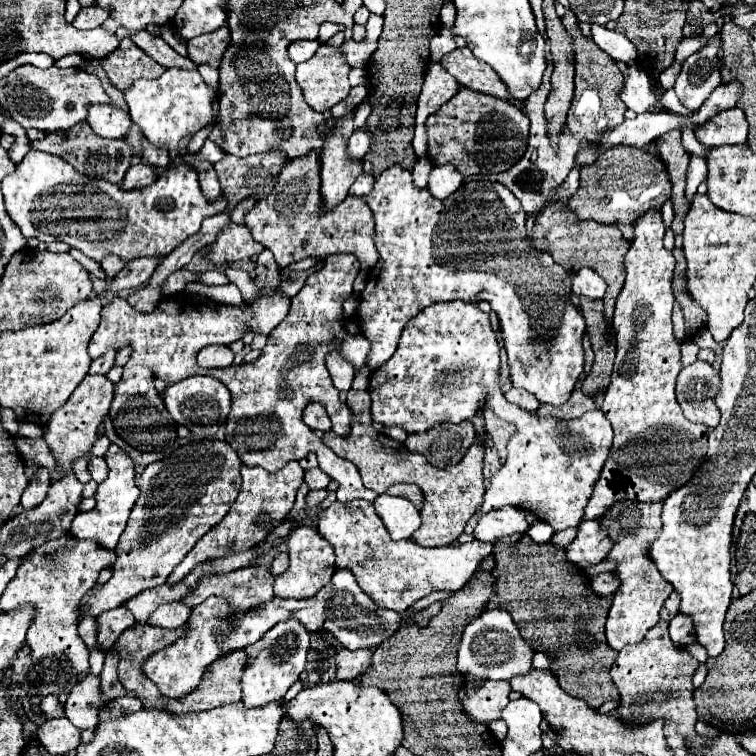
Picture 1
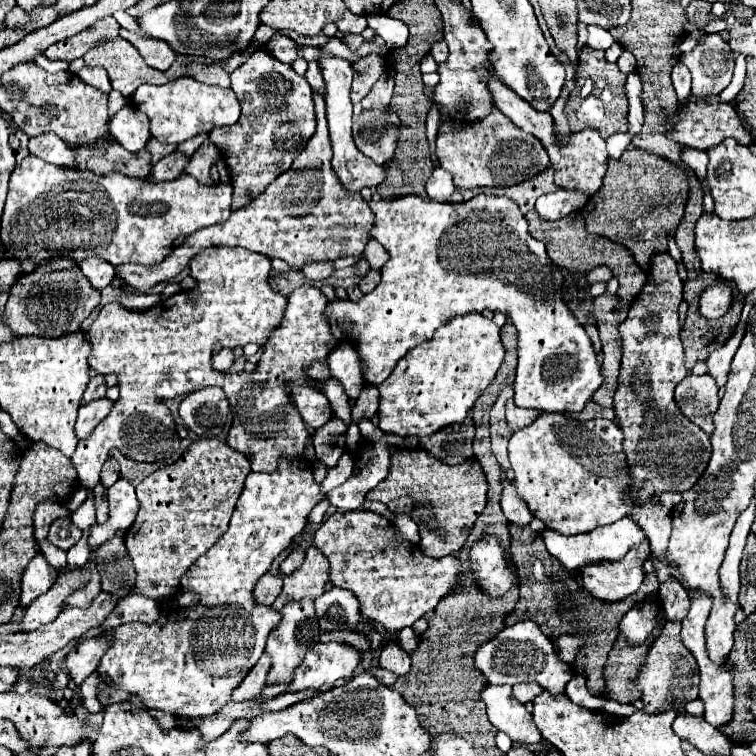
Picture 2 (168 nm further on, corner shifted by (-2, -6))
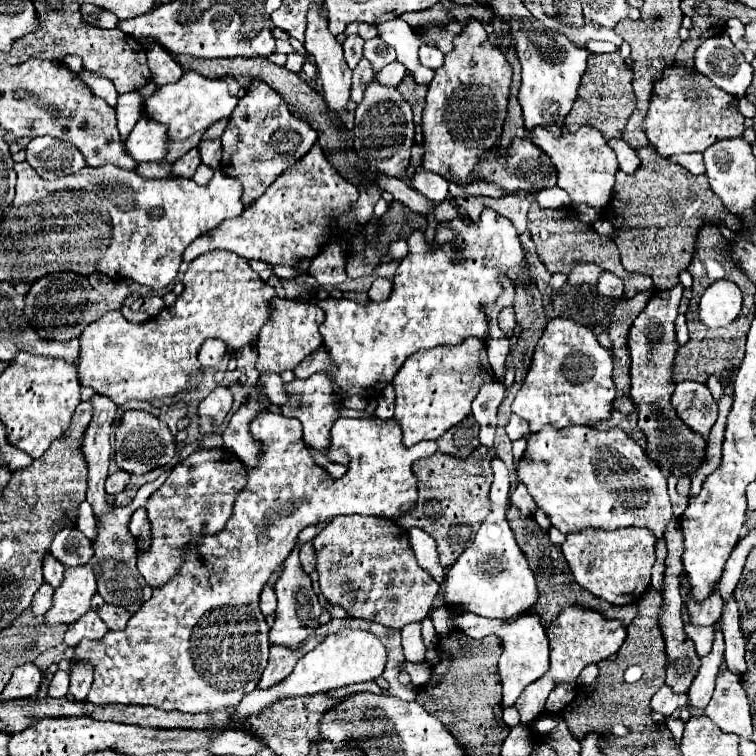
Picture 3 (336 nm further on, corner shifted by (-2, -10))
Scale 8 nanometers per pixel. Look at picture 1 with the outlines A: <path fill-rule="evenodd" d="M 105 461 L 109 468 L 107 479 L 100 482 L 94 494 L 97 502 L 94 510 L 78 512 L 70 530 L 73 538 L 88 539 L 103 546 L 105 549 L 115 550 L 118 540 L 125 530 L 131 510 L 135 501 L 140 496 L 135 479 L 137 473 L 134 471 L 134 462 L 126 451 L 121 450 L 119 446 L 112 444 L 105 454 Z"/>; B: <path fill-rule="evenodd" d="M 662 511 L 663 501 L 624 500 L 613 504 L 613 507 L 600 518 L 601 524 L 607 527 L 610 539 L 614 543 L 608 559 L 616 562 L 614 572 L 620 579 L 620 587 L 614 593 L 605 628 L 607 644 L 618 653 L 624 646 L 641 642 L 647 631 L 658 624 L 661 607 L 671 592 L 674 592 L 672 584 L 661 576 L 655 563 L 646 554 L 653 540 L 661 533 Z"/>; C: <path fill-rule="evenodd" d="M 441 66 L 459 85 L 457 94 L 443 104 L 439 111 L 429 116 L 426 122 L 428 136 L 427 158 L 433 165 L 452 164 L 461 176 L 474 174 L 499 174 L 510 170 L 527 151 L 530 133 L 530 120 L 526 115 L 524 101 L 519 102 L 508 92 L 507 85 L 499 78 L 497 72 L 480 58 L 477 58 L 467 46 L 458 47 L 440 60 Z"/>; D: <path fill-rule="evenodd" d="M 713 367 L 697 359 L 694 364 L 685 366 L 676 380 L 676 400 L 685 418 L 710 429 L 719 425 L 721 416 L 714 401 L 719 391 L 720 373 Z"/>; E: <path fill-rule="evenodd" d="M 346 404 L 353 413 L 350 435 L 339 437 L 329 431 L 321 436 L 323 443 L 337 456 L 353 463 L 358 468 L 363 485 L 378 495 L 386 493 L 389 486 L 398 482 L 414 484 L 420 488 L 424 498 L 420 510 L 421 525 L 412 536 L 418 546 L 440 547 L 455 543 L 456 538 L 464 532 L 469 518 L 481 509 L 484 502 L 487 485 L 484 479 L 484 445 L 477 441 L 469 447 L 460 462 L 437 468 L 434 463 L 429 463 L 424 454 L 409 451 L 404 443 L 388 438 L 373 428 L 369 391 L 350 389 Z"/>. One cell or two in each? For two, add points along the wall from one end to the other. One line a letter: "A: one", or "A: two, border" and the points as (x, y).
A: one
B: one
C: two, border (459, 88), (462, 86), (468, 87), (498, 97), (504, 101), (509, 101), (525, 113)
D: one
E: one

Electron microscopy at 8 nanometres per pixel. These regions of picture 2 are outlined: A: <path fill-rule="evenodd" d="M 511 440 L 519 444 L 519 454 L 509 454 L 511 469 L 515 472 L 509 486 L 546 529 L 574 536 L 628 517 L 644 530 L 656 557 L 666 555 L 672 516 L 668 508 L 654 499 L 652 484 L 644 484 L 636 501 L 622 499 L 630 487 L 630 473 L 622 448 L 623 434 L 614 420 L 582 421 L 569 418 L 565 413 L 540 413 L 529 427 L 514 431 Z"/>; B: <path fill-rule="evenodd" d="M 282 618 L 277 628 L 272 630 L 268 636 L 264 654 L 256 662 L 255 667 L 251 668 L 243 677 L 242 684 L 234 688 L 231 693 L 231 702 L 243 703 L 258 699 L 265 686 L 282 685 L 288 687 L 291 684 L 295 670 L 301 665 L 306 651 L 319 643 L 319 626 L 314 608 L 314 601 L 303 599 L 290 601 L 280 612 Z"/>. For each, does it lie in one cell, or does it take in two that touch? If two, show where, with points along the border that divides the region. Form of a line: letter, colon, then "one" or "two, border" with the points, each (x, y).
A: one
B: two, border (264, 652), (271, 662), (265, 677), (266, 684)

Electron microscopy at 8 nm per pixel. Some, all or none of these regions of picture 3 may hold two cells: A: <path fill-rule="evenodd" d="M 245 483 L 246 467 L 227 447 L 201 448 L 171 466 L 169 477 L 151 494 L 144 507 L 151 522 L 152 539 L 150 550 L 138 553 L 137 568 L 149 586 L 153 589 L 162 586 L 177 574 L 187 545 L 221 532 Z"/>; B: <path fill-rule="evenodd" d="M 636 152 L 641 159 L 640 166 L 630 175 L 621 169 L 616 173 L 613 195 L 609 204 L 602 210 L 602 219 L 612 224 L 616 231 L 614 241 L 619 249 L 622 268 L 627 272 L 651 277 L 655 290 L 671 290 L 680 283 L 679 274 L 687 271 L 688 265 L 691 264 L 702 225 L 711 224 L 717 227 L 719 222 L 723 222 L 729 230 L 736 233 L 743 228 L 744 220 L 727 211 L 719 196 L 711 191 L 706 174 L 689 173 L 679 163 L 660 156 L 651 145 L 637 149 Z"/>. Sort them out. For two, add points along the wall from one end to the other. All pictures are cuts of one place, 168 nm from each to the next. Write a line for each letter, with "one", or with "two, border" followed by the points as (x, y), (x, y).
A: one
B: one

